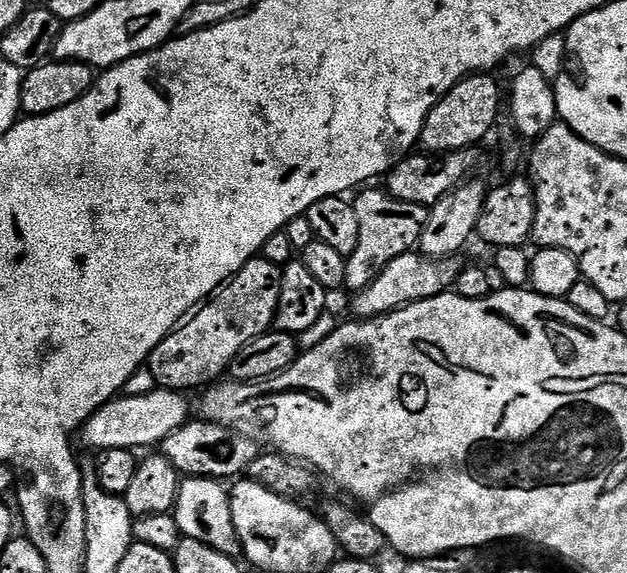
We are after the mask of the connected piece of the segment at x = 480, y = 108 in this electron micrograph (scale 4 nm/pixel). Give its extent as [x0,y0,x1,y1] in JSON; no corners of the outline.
[420,74,503,153]

